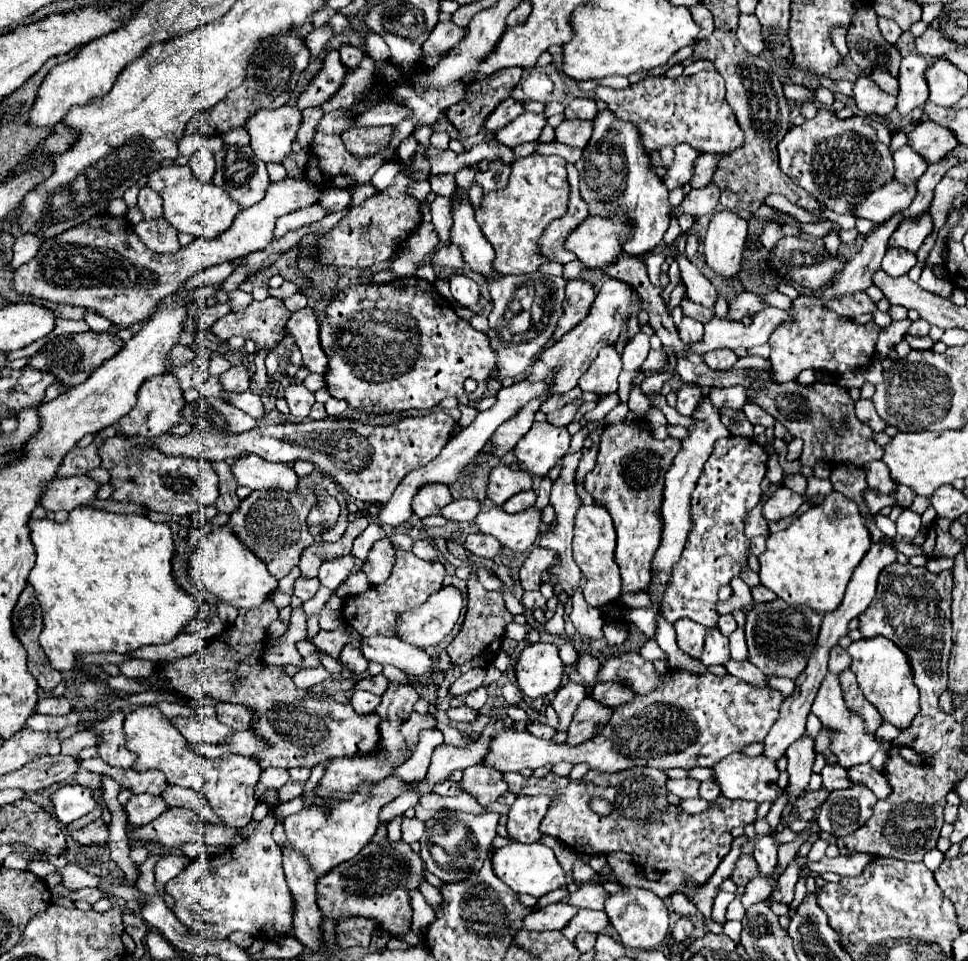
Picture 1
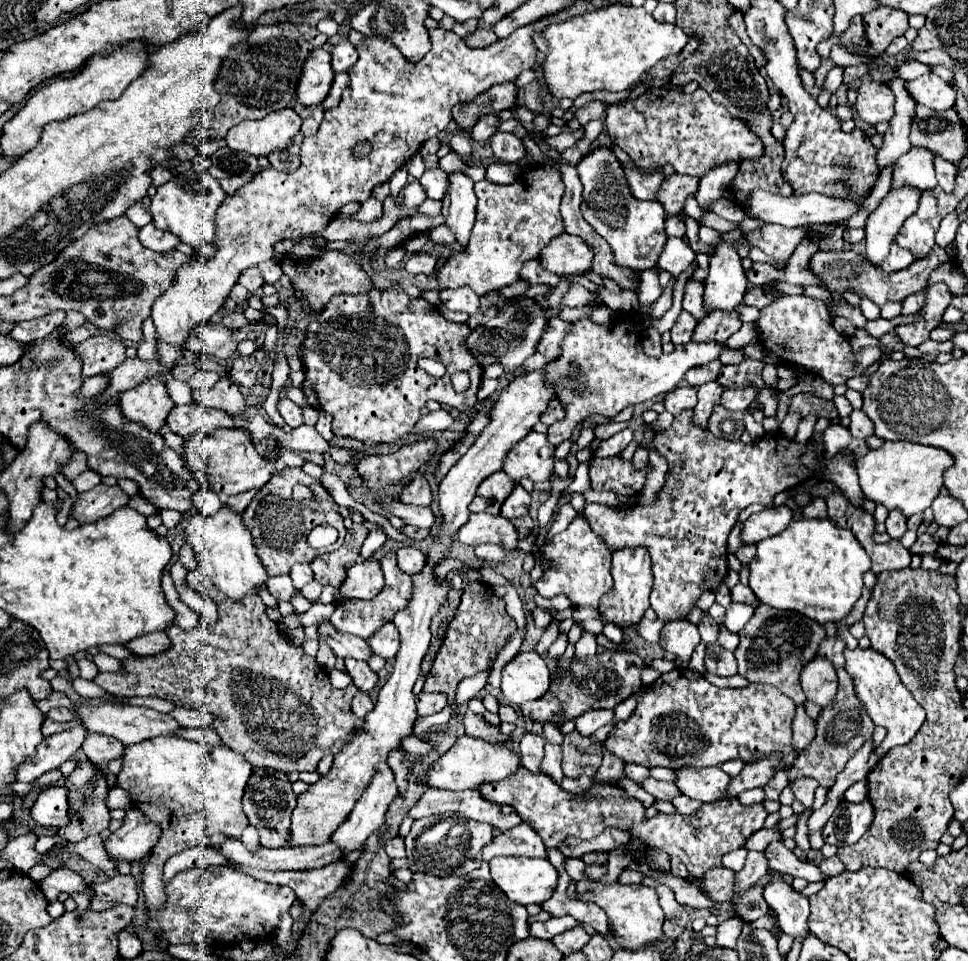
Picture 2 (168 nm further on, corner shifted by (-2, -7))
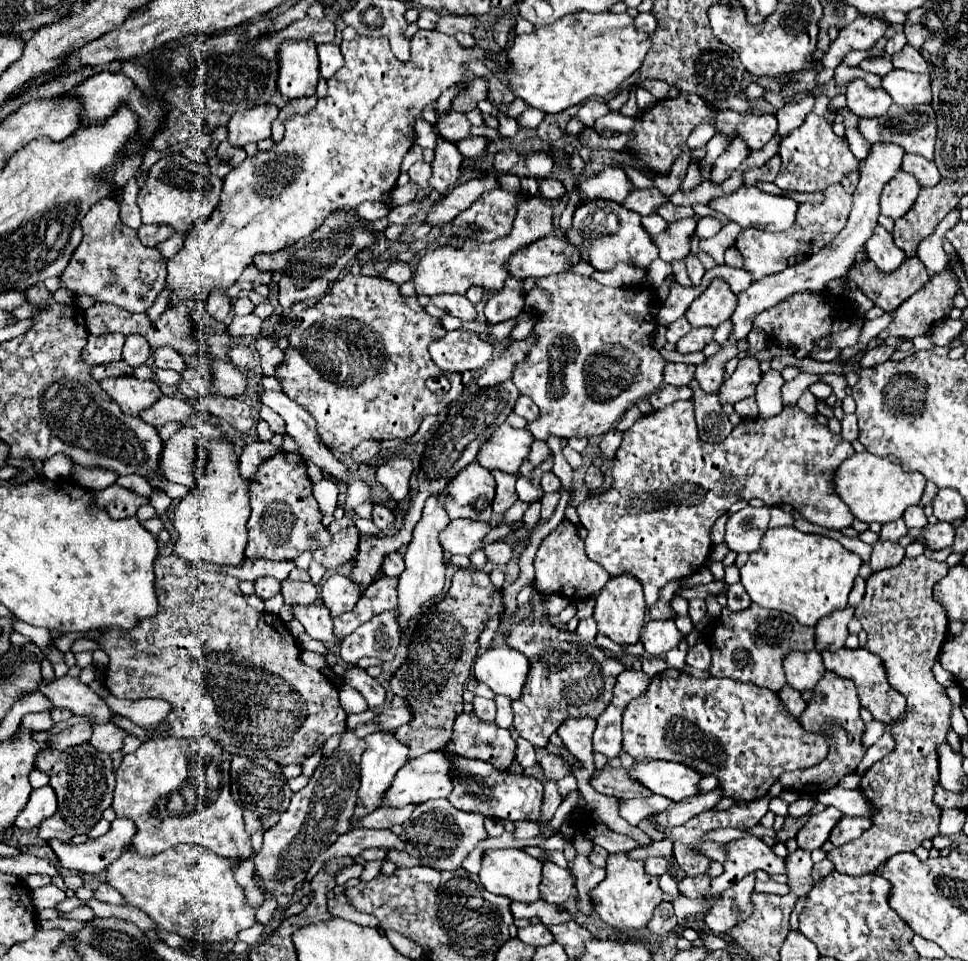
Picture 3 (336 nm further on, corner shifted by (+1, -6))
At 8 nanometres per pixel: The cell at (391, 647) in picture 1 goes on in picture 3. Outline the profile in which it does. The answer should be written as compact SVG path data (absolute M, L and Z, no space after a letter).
M321 601L319 603L313 603L313 605L307 605L307 607L303 607L303 605L297 607L295 609L295 617L305 627L305 633L311 639L321 641L325 647L331 647L337 641L335 639L335 633L333 633L331 615L329 615L327 607Z

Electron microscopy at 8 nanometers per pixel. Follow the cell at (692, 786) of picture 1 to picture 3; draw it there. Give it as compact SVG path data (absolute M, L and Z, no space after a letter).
M605 765L601 771L595 769L591 777L591 785L595 791L609 795L609 797L621 797L621 799L633 799L633 797L651 797L653 793L643 787L643 783L635 783L633 779L627 779L627 769L619 767L613 769Z

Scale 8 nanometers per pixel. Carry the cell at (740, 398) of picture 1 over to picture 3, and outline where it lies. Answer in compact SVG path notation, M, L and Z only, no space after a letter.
M743 357L733 371L733 375L723 383L719 389L721 403L735 405L737 401L743 401L747 397L755 395L755 387L761 381L761 369L759 361L755 357Z

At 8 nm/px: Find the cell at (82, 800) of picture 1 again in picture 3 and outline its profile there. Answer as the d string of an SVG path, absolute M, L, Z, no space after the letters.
M47 785L41 789L33 789L31 799L15 819L15 825L21 829L39 827L39 823L43 823L43 819L49 819L49 815L55 815L55 811L57 811L57 795L53 787Z

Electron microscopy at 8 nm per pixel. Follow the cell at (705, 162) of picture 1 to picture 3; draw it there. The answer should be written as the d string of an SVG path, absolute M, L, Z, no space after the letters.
M649 187L649 189L635 189L623 201L623 207L637 211L639 215L651 215L657 213L659 205L667 205L667 203L669 203L669 195L665 195L657 187Z

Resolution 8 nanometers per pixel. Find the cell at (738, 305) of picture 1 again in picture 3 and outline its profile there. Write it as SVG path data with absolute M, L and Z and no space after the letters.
M697 327L677 341L677 351L679 353L703 351L703 347L713 339L713 333L715 333L713 327Z

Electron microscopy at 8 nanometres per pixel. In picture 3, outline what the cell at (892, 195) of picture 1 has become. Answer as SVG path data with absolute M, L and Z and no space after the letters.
M741 185L731 195L713 199L709 205L713 209L721 211L729 221L739 223L741 227L751 227L751 229L761 229L761 231L773 231L773 233L787 231L793 225L793 219L797 215L797 207L799 207L799 203L795 203L789 197L771 195L771 193L765 193L765 191L757 189L757 187L745 187L745 185Z

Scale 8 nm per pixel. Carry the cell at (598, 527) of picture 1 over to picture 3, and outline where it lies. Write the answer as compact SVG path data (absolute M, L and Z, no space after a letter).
M563 519L555 531L551 531L539 545L535 555L535 589L541 595L559 593L569 601L581 601L597 595L609 581L607 571L599 563L591 563L585 553L585 545L577 533L577 527Z

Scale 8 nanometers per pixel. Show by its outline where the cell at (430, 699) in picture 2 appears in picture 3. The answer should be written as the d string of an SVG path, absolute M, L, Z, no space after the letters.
M381 707L379 711L379 725L377 725L377 731L391 731L391 729L397 729L399 725L405 725L409 723L409 719L415 717L415 711L409 709L409 707Z

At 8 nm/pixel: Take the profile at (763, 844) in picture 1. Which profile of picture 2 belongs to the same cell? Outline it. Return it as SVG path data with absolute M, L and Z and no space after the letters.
M770 872L772 882L764 886L764 898L768 906L772 906L778 914L778 922L784 934L792 938L806 938L810 934L806 918L808 918L808 898L798 894L790 884L778 878L778 872Z

